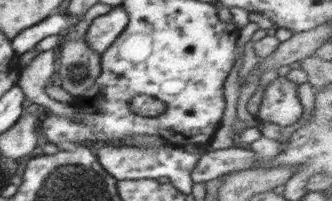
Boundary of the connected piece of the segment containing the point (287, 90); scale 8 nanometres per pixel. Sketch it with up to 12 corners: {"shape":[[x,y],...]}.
{"shape":[[279,76],[265,88],[255,117],[296,124],[303,106],[298,85]]}

